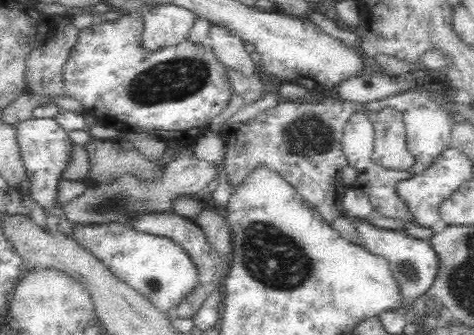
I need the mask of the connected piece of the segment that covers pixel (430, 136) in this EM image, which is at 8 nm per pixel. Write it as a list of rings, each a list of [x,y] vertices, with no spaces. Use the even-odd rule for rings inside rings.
[[[405,93],[403,95],[393,95],[393,97],[387,97],[383,101],[367,103],[367,109],[373,111],[373,113],[383,113],[385,109],[393,109],[393,111],[399,111],[403,115],[403,125],[405,125],[405,133],[407,133],[407,149],[415,157],[415,163],[407,173],[405,171],[391,171],[391,169],[373,169],[373,163],[369,161],[369,155],[367,155],[369,147],[365,147],[365,143],[359,143],[361,137],[357,137],[357,135],[361,135],[361,113],[353,115],[353,119],[347,123],[349,137],[343,137],[343,149],[345,149],[345,155],[349,157],[351,167],[355,167],[359,171],[359,181],[355,183],[355,187],[363,191],[363,195],[369,199],[373,211],[377,211],[379,215],[383,215],[387,219],[395,219],[401,225],[409,225],[409,227],[419,225],[417,217],[413,215],[413,211],[409,209],[405,199],[399,197],[397,185],[401,181],[405,181],[405,179],[415,177],[415,175],[423,175],[433,165],[433,161],[443,151],[447,151],[451,147],[451,133],[453,133],[453,125],[457,121],[451,119],[449,113],[445,113],[445,109],[441,109],[439,105],[433,105],[427,99],[427,95],[405,95]],[[353,121],[357,125],[357,129],[359,129],[357,133],[353,133]]]

